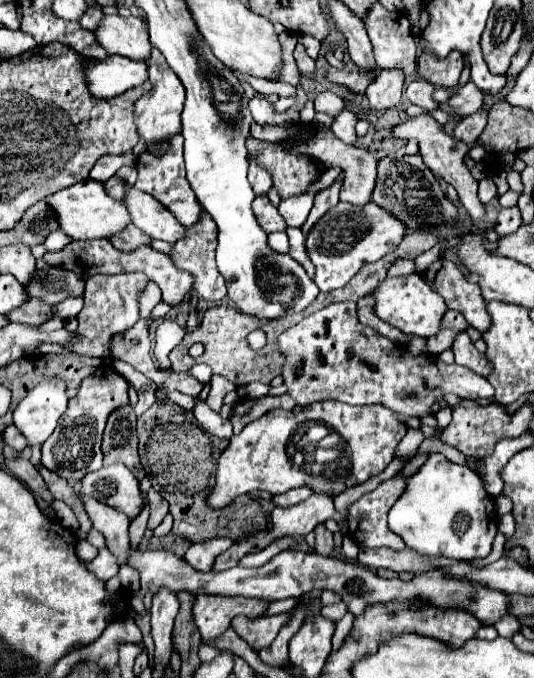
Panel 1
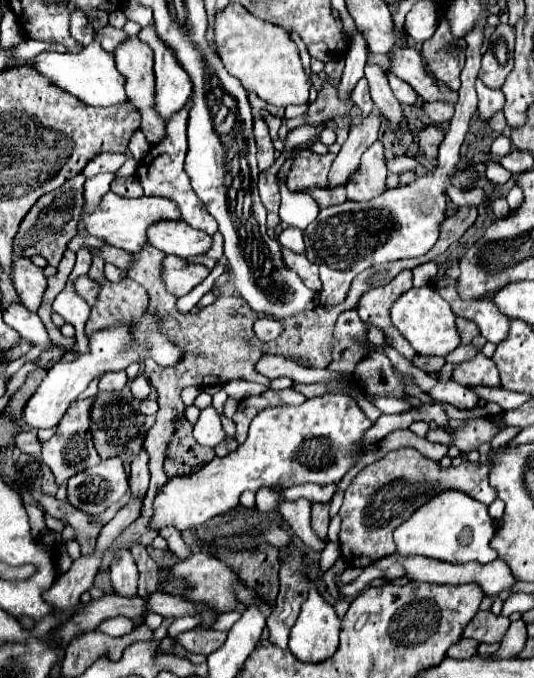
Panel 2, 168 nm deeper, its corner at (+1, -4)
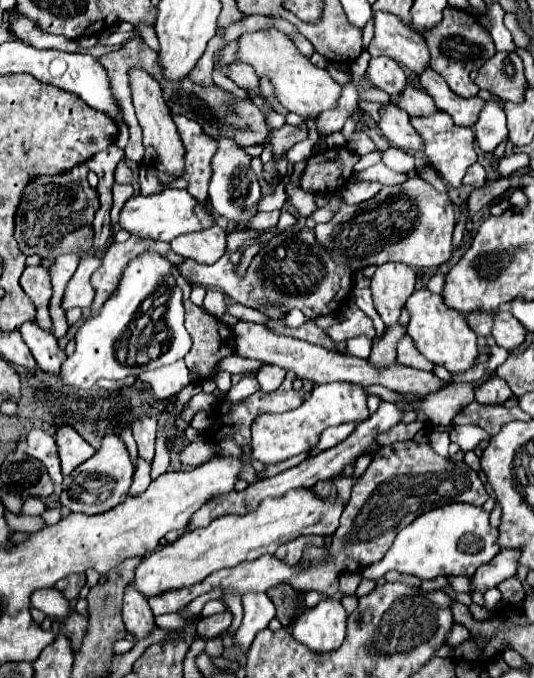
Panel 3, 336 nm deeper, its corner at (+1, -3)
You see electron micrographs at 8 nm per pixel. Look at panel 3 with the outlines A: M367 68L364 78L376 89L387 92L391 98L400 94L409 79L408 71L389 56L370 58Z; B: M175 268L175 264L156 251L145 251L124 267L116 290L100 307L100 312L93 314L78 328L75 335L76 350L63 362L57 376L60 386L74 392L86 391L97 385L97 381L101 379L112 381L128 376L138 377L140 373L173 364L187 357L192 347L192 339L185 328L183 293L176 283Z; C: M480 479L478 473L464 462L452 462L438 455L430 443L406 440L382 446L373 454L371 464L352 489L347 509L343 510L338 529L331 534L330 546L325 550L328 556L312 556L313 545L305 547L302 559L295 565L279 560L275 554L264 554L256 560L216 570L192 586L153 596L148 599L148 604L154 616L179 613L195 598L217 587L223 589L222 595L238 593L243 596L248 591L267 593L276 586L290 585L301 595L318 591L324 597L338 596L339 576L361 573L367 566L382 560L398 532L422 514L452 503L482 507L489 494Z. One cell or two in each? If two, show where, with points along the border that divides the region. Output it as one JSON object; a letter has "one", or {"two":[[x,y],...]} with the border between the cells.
{"A":"one","B":"one","C":"one"}

